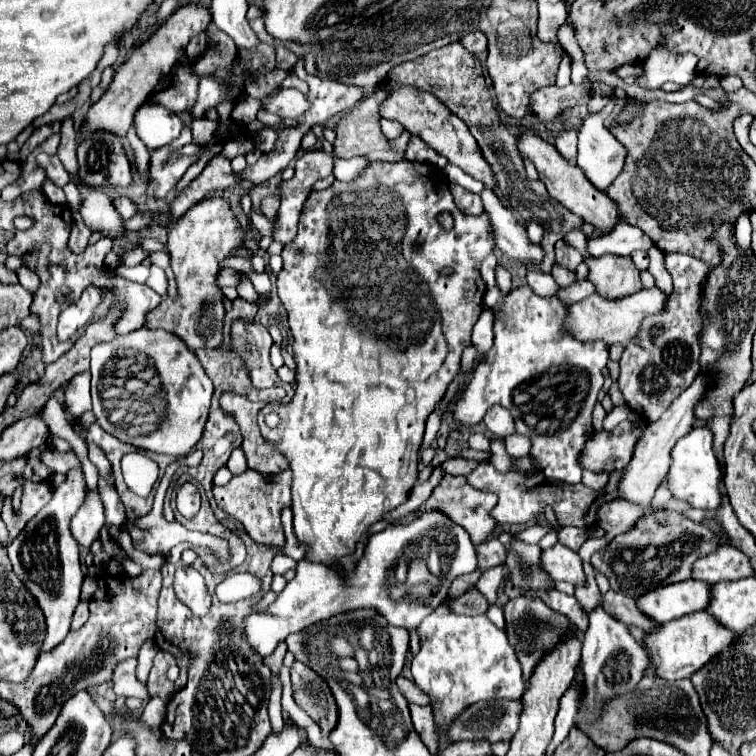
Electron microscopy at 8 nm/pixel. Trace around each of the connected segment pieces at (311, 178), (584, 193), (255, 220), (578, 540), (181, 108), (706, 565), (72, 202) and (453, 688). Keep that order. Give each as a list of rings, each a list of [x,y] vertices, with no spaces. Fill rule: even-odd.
[[[321,150],[305,152],[295,162],[295,176],[287,182],[281,182],[281,208],[277,216],[277,226],[273,240],[288,244],[295,238],[297,232],[297,220],[301,214],[301,208],[311,194],[311,188],[317,180],[329,176],[333,172],[333,156],[325,154]]]
[[[521,132],[519,136],[519,152],[523,158],[529,158],[535,166],[537,166],[537,172],[539,172],[539,180],[543,180],[543,184],[547,186],[547,192],[559,200],[567,210],[571,210],[573,214],[581,216],[587,224],[595,226],[601,234],[609,234],[623,218],[621,218],[621,212],[619,212],[619,206],[615,200],[611,200],[605,192],[597,190],[589,180],[587,176],[583,174],[583,170],[577,166],[577,164],[571,164],[569,160],[565,160],[555,146],[547,144],[545,140],[541,140],[539,136],[535,136],[533,132]]]
[[[251,210],[251,224],[261,232],[261,234],[269,234],[273,227],[273,220],[267,218],[257,210]]]
[[[563,526],[557,534],[559,534],[559,540],[565,542],[575,552],[579,552],[583,542],[587,540],[587,532],[581,530],[581,528],[573,528],[573,526]]]
[[[189,58],[179,60],[173,66],[171,74],[165,76],[155,86],[155,90],[147,96],[147,102],[161,104],[175,114],[189,112],[197,102],[197,88],[199,88],[199,76],[195,76],[191,72],[191,66],[193,64]],[[183,64],[185,64],[185,68],[183,68]]]
[[[721,544],[715,552],[695,560],[691,570],[693,580],[703,580],[707,584],[741,580],[747,576],[753,576],[751,562],[743,556],[743,552],[731,548],[729,544]]]
[[[71,181],[63,187],[63,191],[66,195],[67,205],[71,211],[78,212],[82,201],[77,186]]]
[[[443,602],[419,624],[417,634],[421,648],[411,662],[411,672],[415,684],[429,696],[439,730],[447,730],[465,708],[479,700],[523,696],[523,672],[519,672],[515,650],[507,642],[505,632],[491,624],[485,614],[455,614]]]

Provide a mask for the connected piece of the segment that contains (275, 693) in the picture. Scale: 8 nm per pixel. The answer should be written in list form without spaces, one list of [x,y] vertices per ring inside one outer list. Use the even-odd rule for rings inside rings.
[[[272,674],[271,687],[271,695],[268,702],[268,714],[272,730],[278,733],[283,729],[285,722],[282,715],[281,705],[282,683],[277,674]]]

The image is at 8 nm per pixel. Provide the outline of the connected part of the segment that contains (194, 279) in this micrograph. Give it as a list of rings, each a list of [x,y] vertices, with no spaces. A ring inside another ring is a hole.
[[[203,198],[191,206],[169,230],[167,250],[171,256],[171,268],[177,280],[177,298],[163,298],[159,308],[147,316],[147,328],[161,328],[181,336],[191,348],[219,348],[223,342],[223,318],[225,318],[225,294],[217,286],[223,260],[231,258],[235,250],[245,246],[245,230],[237,222],[231,204],[225,198]]]

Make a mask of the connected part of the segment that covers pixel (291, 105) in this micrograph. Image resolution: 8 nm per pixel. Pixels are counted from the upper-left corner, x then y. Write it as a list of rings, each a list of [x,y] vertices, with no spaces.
[[[281,88],[275,94],[267,94],[261,98],[261,106],[271,112],[277,114],[281,118],[299,118],[301,114],[305,114],[309,110],[309,102],[303,96],[303,92],[293,90],[293,88]]]

